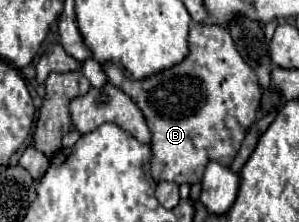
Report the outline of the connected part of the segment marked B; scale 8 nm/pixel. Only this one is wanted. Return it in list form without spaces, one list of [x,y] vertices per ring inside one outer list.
[[[208,23],[194,25],[190,29],[188,41],[190,41],[190,55],[182,63],[178,63],[170,69],[164,69],[160,73],[154,73],[150,77],[144,77],[144,79],[130,79],[126,75],[126,71],[122,71],[112,61],[100,63],[108,81],[112,85],[118,85],[118,89],[122,89],[140,107],[140,111],[146,117],[148,129],[152,133],[150,173],[152,173],[154,181],[170,181],[170,183],[178,183],[178,185],[200,183],[204,177],[206,163],[210,159],[218,161],[222,165],[230,165],[234,161],[234,157],[238,155],[240,145],[246,137],[248,127],[256,119],[256,111],[258,111],[260,97],[262,97],[256,73],[242,61],[240,53],[234,49],[234,41],[230,41],[230,33],[226,27],[208,25]]]

